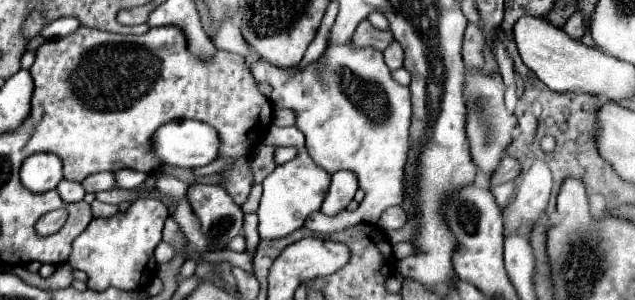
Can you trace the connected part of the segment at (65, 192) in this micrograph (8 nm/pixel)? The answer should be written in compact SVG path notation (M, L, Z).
M66 179L56 187L56 191L60 193L60 197L62 197L66 203L78 203L78 201L82 201L82 197L86 195L86 191L82 189L80 183L66 181Z

